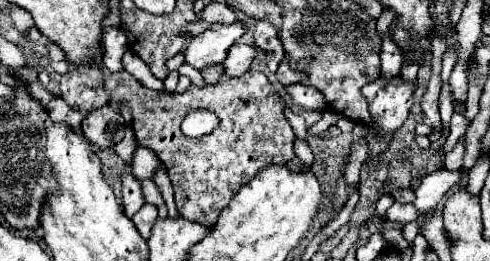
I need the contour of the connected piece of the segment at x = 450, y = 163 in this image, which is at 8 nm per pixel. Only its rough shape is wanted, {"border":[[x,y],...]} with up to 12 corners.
{"border":[[465,136],[449,152],[445,160],[449,170],[463,168]]}

